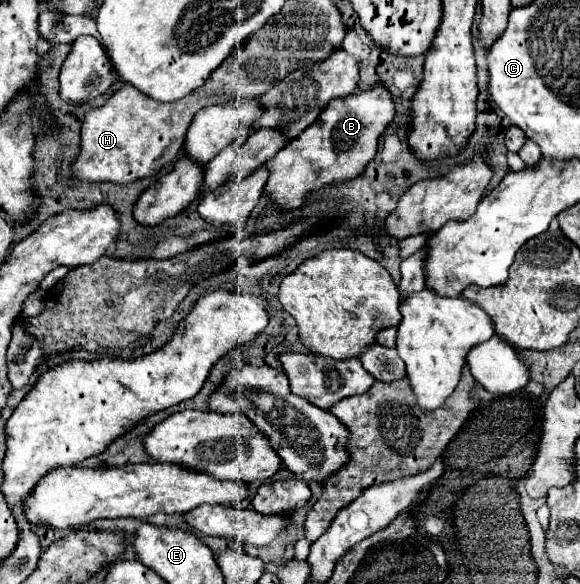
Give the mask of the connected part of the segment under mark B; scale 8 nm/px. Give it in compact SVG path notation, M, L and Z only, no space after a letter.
M383 83L369 85L367 89L357 89L355 93L347 95L343 99L333 99L331 103L327 103L323 113L317 117L317 121L311 127L303 129L303 133L299 137L291 139L273 159L269 159L265 163L265 167L269 171L269 181L265 187L267 193L271 193L273 201L279 207L295 209L295 207L303 205L305 193L319 189L323 185L329 185L329 183L349 181L349 179L357 177L359 173L363 173L365 165L375 157L379 137L393 123L393 119L395 119L395 99L393 99L391 91L387 89L387 85L383 85Z

